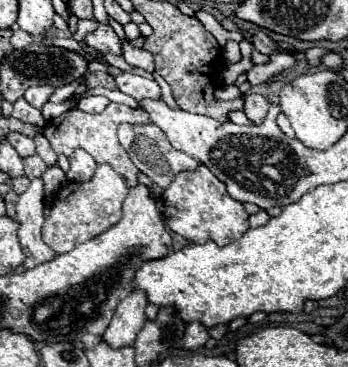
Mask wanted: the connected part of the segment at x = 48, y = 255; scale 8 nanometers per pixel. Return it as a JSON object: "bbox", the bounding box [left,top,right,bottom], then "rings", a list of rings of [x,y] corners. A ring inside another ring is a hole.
{"bbox":[16,179,56,269],"rings":[[[34,179],[16,201],[16,221],[20,221],[18,239],[26,253],[24,269],[52,261],[56,253],[42,241],[40,229],[44,223],[44,189],[42,179]]]}

